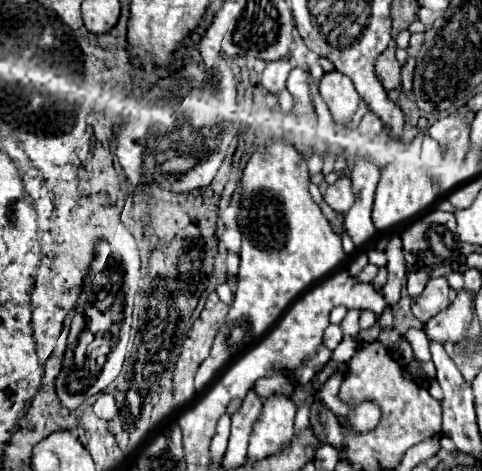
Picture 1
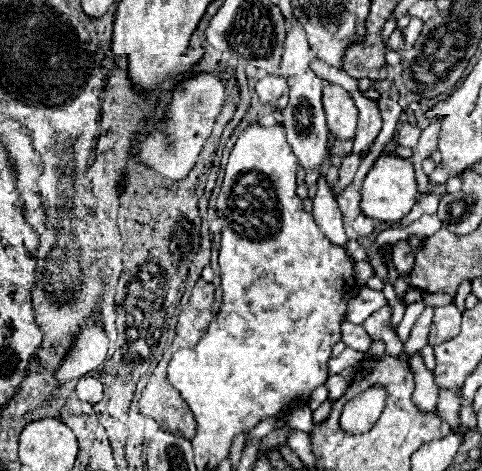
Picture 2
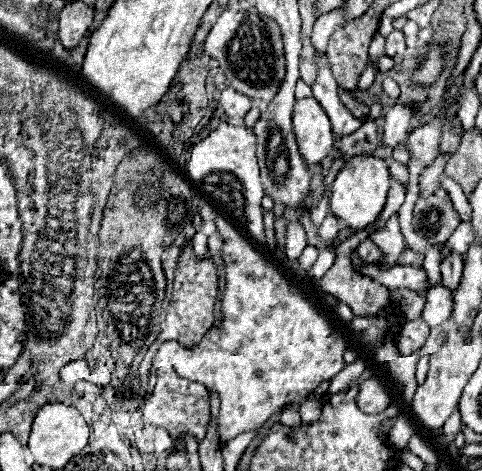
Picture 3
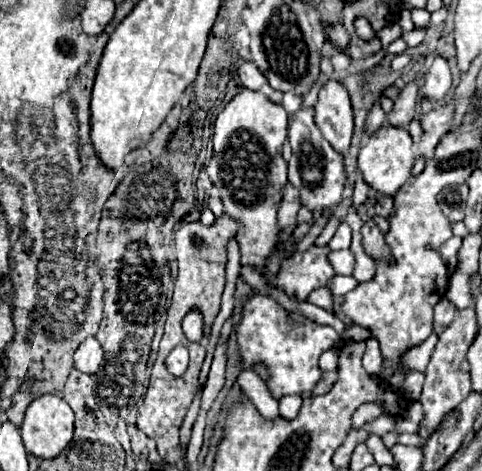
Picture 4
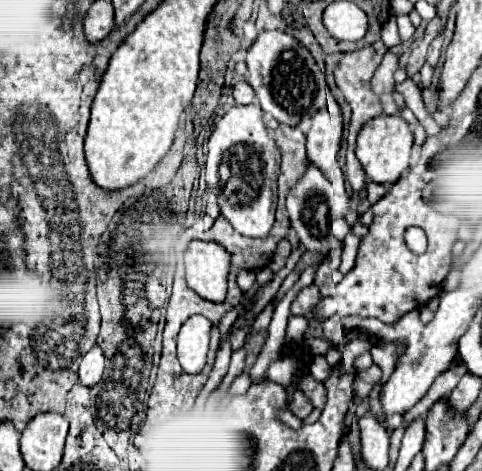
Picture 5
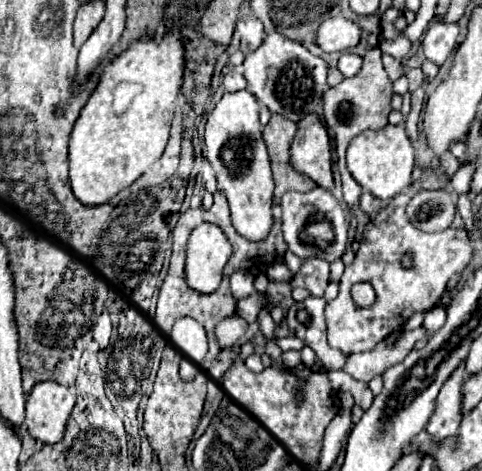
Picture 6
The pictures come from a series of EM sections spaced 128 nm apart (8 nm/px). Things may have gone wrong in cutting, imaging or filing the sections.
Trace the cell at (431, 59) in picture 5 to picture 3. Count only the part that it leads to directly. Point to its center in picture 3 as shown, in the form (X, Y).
(396, 131)

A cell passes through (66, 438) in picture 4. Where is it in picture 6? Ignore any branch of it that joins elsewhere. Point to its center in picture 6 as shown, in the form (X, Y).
(51, 405)

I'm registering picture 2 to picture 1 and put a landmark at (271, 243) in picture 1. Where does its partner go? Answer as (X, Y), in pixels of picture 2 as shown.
(258, 241)

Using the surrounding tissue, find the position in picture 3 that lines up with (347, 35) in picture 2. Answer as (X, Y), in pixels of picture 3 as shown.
(337, 47)

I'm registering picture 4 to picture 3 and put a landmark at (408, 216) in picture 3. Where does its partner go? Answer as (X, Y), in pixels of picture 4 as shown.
(431, 195)

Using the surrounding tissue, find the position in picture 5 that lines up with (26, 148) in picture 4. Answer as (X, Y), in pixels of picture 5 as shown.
(31, 151)

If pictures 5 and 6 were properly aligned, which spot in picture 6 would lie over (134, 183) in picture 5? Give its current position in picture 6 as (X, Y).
(126, 179)

